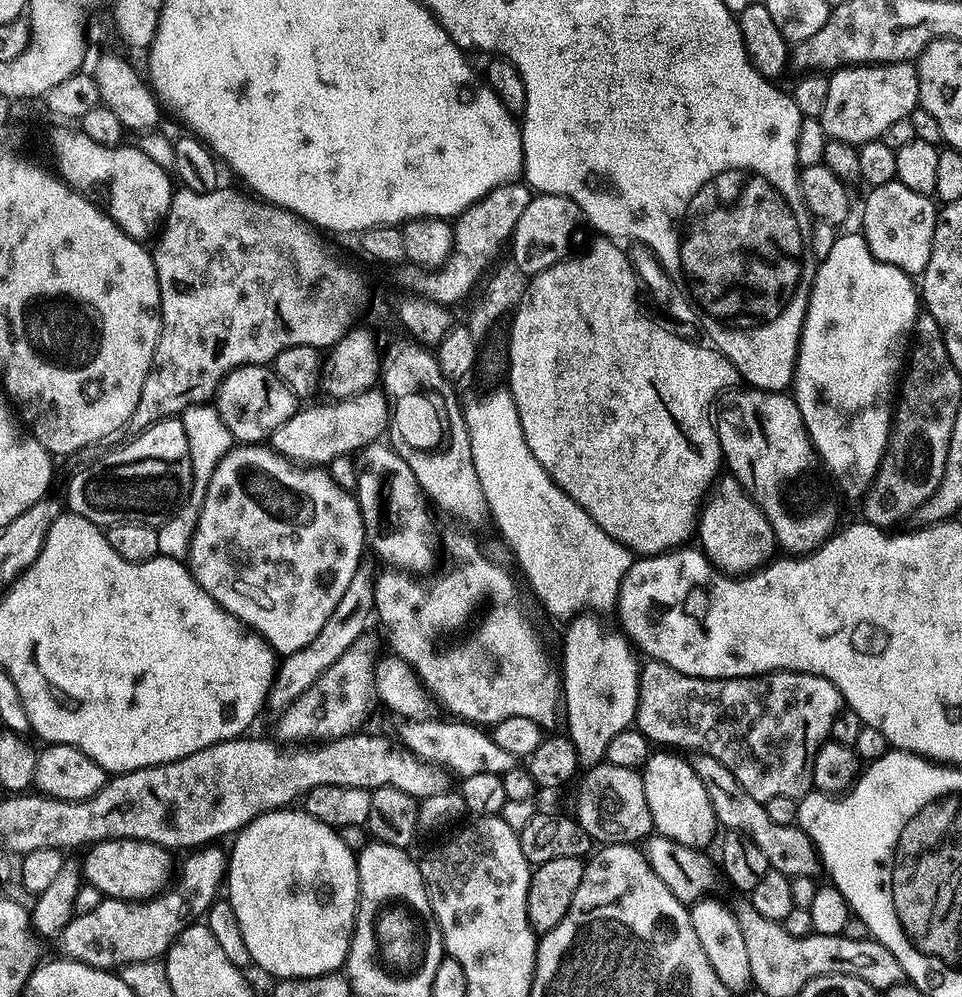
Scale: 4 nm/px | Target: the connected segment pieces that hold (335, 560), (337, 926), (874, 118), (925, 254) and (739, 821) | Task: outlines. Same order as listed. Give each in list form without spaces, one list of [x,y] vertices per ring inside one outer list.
[[[260,442],[241,443],[239,446],[233,446],[224,455],[222,462],[218,462],[218,470],[214,470],[214,478],[210,478],[210,486],[202,502],[202,510],[192,535],[186,563],[198,586],[202,586],[202,590],[206,590],[206,594],[210,594],[214,602],[218,602],[230,614],[238,617],[243,624],[260,633],[271,645],[273,652],[285,657],[294,654],[294,650],[302,650],[302,646],[314,642],[322,626],[326,626],[326,618],[334,614],[334,606],[338,606],[342,594],[346,594],[346,586],[350,586],[350,578],[354,578],[362,563],[360,555],[364,552],[364,544],[366,548],[366,517],[362,511],[361,501],[356,501],[354,498],[356,496],[351,491],[340,486],[328,470],[320,466],[301,466],[281,455],[274,447],[263,448],[264,446]]]
[[[296,810],[268,812],[257,820],[252,820],[245,828],[241,828],[231,841],[232,852],[230,848],[230,855],[226,860],[226,898],[230,906],[234,906],[238,926],[242,926],[242,938],[246,942],[246,950],[250,950],[252,964],[280,980],[292,980],[296,976],[321,976],[343,969],[348,959],[348,947],[352,944],[352,929],[356,926],[356,906],[360,903],[357,853],[352,852],[350,846],[346,846],[346,842],[342,842],[337,829],[326,826],[326,822],[318,822],[318,818],[303,810],[292,811]]]
[[[912,62],[898,64],[866,64],[837,68],[828,76],[830,94],[818,119],[829,140],[861,145],[879,140],[894,122],[907,120],[920,102],[918,74]]]
[[[894,179],[882,186],[872,188],[864,200],[864,213],[860,224],[864,241],[876,260],[886,262],[910,277],[919,277],[930,262],[930,250],[934,242],[938,204],[932,196],[923,196],[910,186],[902,186]]]
[[[693,751],[690,763],[694,774],[698,774],[698,778],[702,778],[702,782],[710,794],[710,806],[714,806],[717,825],[750,837],[754,846],[758,846],[758,850],[762,850],[762,854],[766,854],[771,871],[781,872],[789,878],[793,876],[819,877],[821,875],[820,854],[812,845],[810,837],[799,826],[773,822],[770,814],[766,814],[763,803],[750,798],[750,794],[746,794],[746,790],[742,790],[738,778],[734,778],[734,774],[730,774],[730,770],[726,766],[722,766],[722,762],[718,762],[718,758],[705,752]]]

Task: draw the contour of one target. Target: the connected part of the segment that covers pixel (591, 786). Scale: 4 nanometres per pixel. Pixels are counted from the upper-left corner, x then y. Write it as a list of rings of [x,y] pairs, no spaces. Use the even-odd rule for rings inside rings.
[[[607,762],[591,765],[579,777],[576,788],[575,820],[590,834],[593,842],[636,844],[647,841],[653,831],[650,806],[646,802],[643,775],[635,768],[614,766]],[[584,776],[584,777],[583,777]],[[580,784],[580,785],[579,785]]]

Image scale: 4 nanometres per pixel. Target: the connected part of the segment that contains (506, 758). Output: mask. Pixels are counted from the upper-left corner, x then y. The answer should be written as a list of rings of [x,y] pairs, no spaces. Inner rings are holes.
[[[456,718],[448,720],[417,720],[405,723],[402,742],[412,749],[417,756],[435,764],[441,764],[457,777],[463,778],[470,774],[498,774],[514,770],[518,766],[518,758],[510,750],[502,750],[498,742],[483,727]]]

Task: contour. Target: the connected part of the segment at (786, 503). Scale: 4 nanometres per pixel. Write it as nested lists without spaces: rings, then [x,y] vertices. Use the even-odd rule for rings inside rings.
[[[749,387],[748,392],[736,392],[740,390],[728,390],[719,397],[718,404],[720,404],[724,409],[719,409],[718,415],[715,417],[714,423],[716,426],[716,432],[720,435],[720,451],[722,453],[723,463],[726,465],[727,471],[731,475],[736,477],[736,480],[742,487],[746,489],[749,497],[755,502],[756,507],[761,508],[766,514],[768,519],[767,527],[772,528],[772,532],[776,535],[776,540],[785,548],[785,553],[788,554],[807,554],[809,552],[815,552],[833,532],[837,531],[838,523],[836,524],[836,519],[840,516],[840,508],[836,505],[836,500],[834,497],[828,493],[828,488],[826,485],[820,481],[820,472],[816,469],[816,464],[818,466],[818,455],[815,446],[812,445],[812,439],[808,437],[808,431],[804,425],[804,419],[802,414],[798,410],[795,399],[787,391],[782,392],[762,392],[758,388]]]

